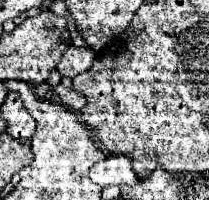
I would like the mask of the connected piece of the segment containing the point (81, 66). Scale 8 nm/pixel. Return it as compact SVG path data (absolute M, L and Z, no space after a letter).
M69 46L65 50L65 54L61 56L61 62L57 64L57 70L61 76L69 76L75 78L77 74L89 70L95 62L95 52L91 48L75 48Z

